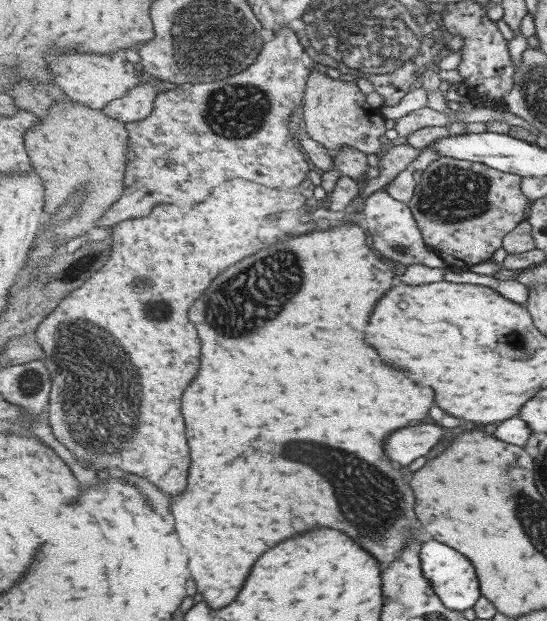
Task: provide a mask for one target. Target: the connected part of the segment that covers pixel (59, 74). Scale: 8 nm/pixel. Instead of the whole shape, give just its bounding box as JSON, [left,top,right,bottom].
[49,53,141,109]

